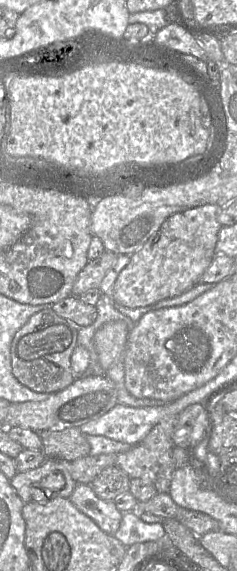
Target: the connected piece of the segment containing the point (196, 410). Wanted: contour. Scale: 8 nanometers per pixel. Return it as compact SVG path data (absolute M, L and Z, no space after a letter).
M201 403L186 407L177 417L173 432L173 443L176 447L187 448L198 444L208 435L211 427L211 416Z

